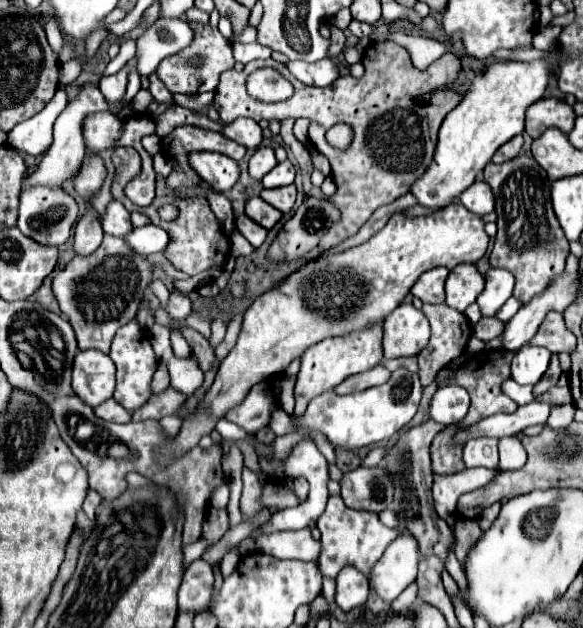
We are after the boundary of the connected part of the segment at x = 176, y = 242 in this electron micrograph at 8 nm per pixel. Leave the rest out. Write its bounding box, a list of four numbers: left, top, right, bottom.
[140,195,230,275]

